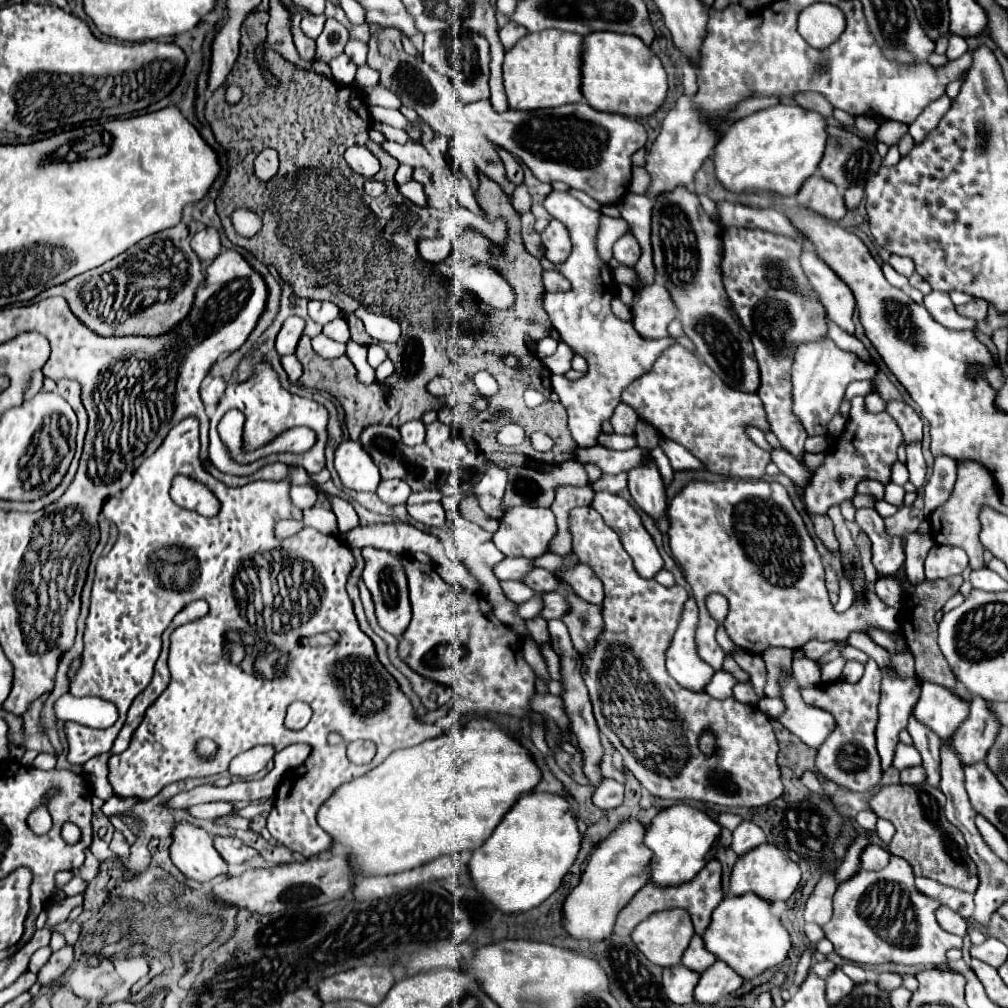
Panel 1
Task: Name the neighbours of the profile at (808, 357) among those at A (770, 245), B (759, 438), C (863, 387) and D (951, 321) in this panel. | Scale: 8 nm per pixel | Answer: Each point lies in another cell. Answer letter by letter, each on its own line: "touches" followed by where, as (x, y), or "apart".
A: touches (791, 383)
B: apart
C: touches (853, 381)
D: apart

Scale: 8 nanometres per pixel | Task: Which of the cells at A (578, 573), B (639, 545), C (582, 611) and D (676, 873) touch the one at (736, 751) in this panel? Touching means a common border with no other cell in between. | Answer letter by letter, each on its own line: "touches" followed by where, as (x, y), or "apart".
A: touches (597, 578)
B: touches (621, 544)
C: touches (599, 633)
D: touches (686, 800)

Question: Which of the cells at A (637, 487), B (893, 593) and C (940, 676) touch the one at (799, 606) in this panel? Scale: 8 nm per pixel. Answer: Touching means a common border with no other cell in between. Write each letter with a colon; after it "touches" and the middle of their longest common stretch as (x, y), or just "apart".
A: touches (667, 518)
B: touches (883, 601)
C: touches (898, 619)

